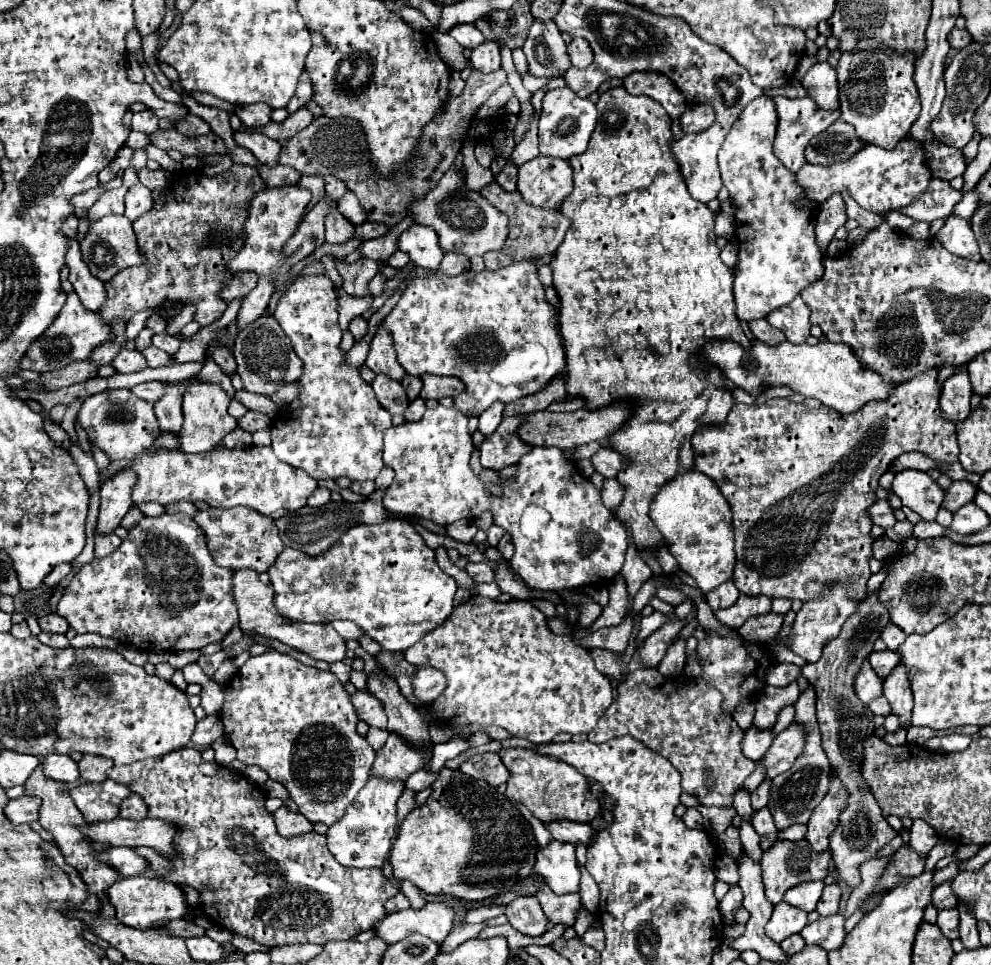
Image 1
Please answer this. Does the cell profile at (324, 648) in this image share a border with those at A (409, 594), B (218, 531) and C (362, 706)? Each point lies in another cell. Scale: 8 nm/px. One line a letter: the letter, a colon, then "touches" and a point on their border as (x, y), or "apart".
A: touches (288, 617)
B: touches (248, 568)
C: apart

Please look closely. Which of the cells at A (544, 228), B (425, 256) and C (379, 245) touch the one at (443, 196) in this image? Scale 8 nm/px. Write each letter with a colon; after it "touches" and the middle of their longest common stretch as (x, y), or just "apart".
A: touches (507, 224)
B: touches (434, 232)
C: touches (411, 217)

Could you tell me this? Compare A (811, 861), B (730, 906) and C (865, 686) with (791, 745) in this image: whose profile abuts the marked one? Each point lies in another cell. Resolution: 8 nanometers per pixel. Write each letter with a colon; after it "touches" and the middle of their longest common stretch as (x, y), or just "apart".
A: apart
B: apart
C: apart

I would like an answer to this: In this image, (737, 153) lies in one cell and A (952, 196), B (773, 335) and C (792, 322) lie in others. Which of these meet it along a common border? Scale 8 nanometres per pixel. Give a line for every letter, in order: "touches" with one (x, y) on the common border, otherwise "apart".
A: apart
B: touches (756, 319)
C: touches (783, 306)

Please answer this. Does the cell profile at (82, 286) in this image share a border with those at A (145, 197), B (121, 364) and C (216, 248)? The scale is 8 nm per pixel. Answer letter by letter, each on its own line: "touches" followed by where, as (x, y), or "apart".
A: apart
B: apart
C: touches (105, 298)

